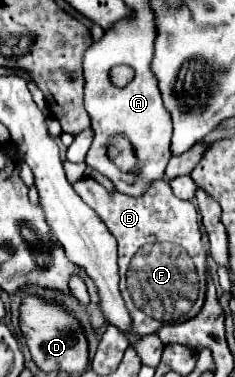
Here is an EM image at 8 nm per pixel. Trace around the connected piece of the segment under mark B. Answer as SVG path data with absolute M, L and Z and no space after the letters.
M83 177L79 179L75 185L77 195L101 217L101 221L107 225L107 229L111 231L111 235L117 239L119 243L119 291L125 299L125 273L129 269L129 263L133 259L133 255L147 243L155 243L155 241L169 241L175 245L181 245L185 251L189 251L195 267L197 267L197 275L199 275L199 295L197 303L193 307L193 311L189 313L195 315L201 305L203 305L203 297L205 297L205 269L207 269L207 251L201 243L201 231L199 231L199 223L197 223L197 209L191 205L191 201L183 201L177 199L169 187L167 181L153 181L149 185L149 191L145 191L145 195L141 197L129 197L123 193L109 193L105 187L101 187L97 181Z

